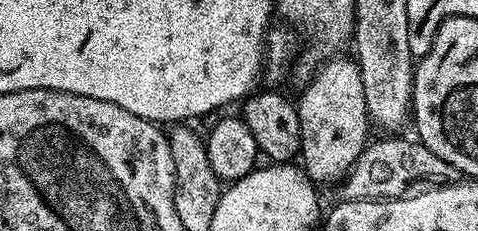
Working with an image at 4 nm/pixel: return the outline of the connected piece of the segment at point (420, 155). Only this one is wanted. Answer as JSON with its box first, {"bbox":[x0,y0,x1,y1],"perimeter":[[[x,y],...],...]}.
{"bbox":[339,135,457,201],"perimeter":[[[392,135],[389,141],[365,144],[362,155],[339,186],[340,197],[345,201],[393,201],[395,197],[407,197],[413,191],[423,191],[437,185],[450,185],[457,180],[456,169],[438,159],[419,140],[403,141],[400,135]]]}

